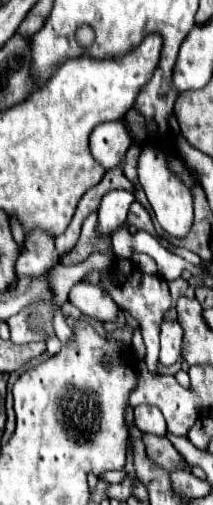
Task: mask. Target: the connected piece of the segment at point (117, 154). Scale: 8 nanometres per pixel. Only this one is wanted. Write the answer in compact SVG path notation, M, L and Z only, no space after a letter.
M121 121L99 123L99 127L91 133L91 153L105 169L117 167L131 143L133 139Z

